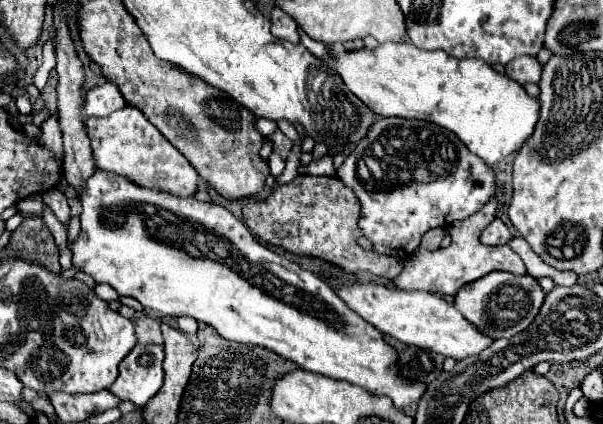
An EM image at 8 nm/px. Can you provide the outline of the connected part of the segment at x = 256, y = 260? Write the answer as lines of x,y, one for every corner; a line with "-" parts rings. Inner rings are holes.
96,170
90,180
86,180
86,190
82,192
82,214
80,214
80,234
74,242
66,242
68,250
72,252
72,264
94,278
96,284
110,284
120,296
132,296
136,298
144,308
150,308
150,310
158,310
166,316
190,316
198,322
204,322
204,324
210,324
218,330
220,336
224,336
226,340
232,340
232,342
240,342
240,344
256,344
256,346
264,346
280,356
284,356
286,360
292,360
296,362
300,368
304,370
310,370
310,372
316,372
316,374
324,374
324,376
330,376
330,378
336,378
336,380
346,380
346,382
352,382
352,384
358,384
366,390
370,390
372,394
378,394
378,396
390,396
392,402
396,404
396,408
406,408
410,402
418,402
424,394
424,384
412,384
408,380
404,380
398,370
396,370
396,352
392,346
388,346
384,340
382,340
382,334
368,322
364,322
356,312
352,312
344,300
338,298
338,294
322,280
318,278
316,274
300,268
298,264
282,258
280,254
276,254
274,250
270,248
264,248
254,236
252,232
248,230
248,226
244,222
240,222
232,212
228,212
226,208
218,206
218,204
204,204
196,198
178,198
178,196
170,196
166,192
158,192
158,190
148,190
148,188
142,188
138,184
132,184
128,182
126,178
122,176
116,176
116,174
110,174
110,172
102,172
102,170

